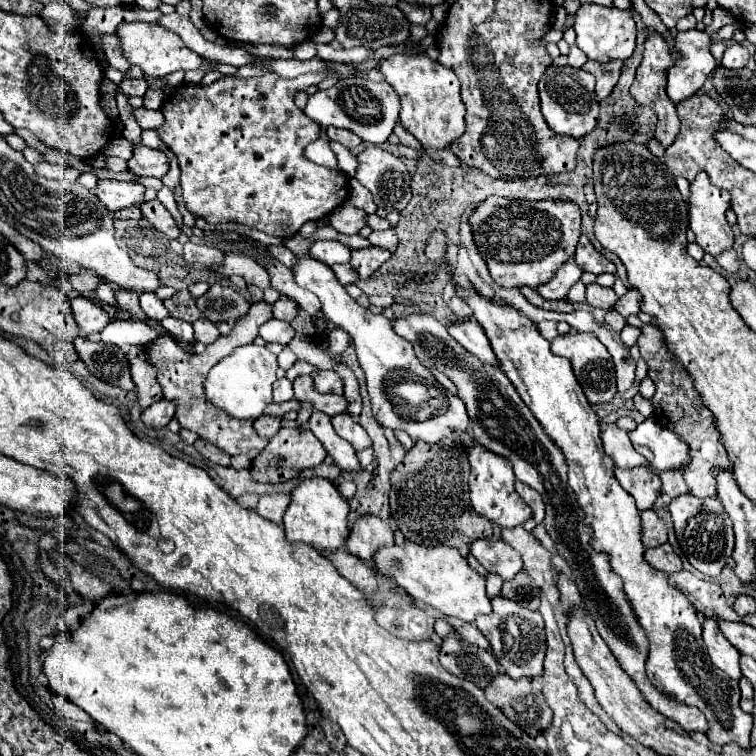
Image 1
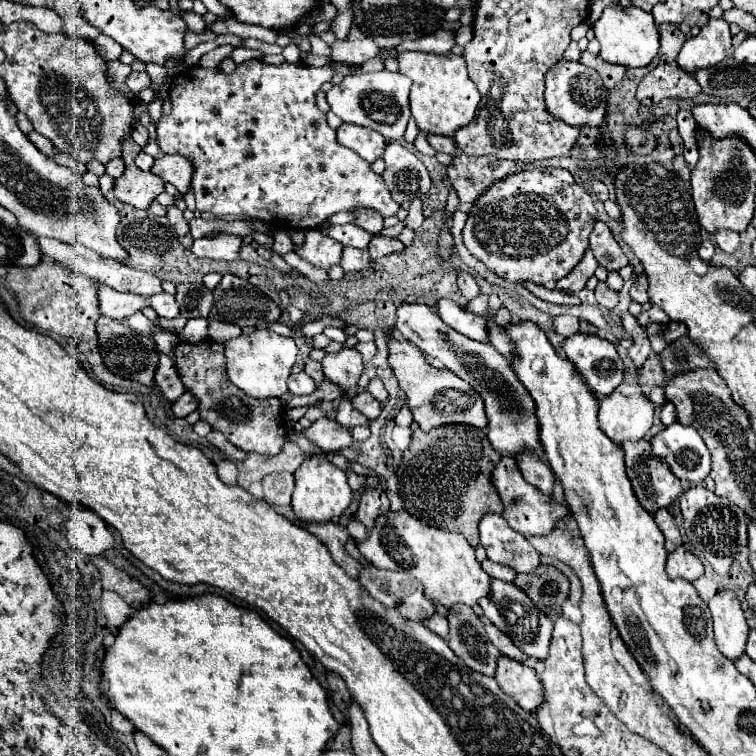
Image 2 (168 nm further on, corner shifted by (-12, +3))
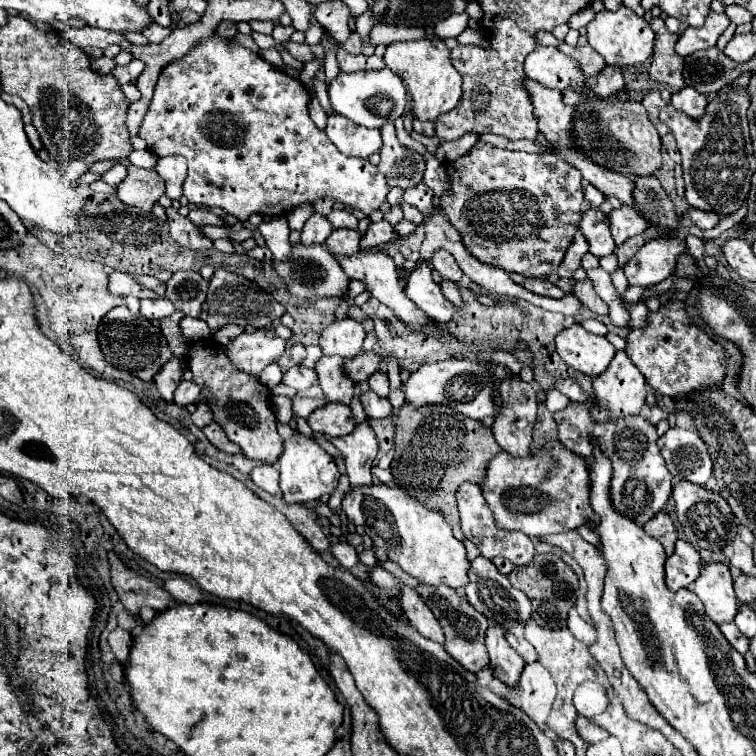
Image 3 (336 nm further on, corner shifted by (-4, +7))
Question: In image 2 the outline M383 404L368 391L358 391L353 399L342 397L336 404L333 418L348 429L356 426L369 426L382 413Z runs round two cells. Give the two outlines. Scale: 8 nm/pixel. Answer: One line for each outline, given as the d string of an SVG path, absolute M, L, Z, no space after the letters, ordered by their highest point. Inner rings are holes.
M358 391L357 395L354 395L353 405L368 418L368 421L375 420L382 413L383 404L372 397L372 394L368 393L368 391Z
M342 397L336 404L333 418L348 429L356 426L369 426L368 418L361 414L353 405L353 399Z

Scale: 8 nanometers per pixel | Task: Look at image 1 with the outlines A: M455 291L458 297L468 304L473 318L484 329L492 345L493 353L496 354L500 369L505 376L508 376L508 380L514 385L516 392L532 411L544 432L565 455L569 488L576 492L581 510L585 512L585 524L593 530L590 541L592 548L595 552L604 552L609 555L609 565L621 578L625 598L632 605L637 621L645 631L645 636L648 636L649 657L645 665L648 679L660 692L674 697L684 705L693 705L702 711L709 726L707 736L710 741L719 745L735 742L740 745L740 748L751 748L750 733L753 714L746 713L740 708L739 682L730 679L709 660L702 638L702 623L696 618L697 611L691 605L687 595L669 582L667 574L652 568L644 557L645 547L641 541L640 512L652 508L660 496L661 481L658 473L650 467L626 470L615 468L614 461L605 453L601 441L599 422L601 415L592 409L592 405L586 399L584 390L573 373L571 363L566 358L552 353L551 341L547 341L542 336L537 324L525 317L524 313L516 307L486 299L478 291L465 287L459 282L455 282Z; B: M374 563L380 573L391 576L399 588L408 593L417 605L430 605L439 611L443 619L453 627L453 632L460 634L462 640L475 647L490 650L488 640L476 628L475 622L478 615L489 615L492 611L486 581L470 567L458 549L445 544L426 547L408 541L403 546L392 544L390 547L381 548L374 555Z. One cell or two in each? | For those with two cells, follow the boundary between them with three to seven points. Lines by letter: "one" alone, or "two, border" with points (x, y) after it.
A: two, border (615, 468), (613, 474), (617, 482), (632, 498), (639, 512)
B: two, border (443, 616), (448, 615), (467, 622), (474, 622)

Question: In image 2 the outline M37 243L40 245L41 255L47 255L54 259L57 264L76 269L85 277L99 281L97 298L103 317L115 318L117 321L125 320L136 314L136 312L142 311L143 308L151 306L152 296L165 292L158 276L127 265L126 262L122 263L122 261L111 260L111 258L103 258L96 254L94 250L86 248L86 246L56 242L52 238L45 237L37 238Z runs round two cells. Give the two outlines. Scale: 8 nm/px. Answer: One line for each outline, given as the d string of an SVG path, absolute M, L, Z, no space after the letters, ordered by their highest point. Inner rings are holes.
M40 237L37 238L37 243L40 245L41 255L47 255L54 259L57 264L68 266L71 269L76 269L85 277L93 278L99 283L104 283L119 292L132 293L141 297L152 297L155 294L165 292L162 288L162 283L158 276L134 268L133 266L122 263L122 261L111 260L111 258L103 258L96 254L94 250L89 250L86 246L80 244L66 244L66 242L56 242L52 238Z
M101 283L97 291L99 308L103 317L125 320L143 308L151 306L151 297L141 297L137 294L119 292Z

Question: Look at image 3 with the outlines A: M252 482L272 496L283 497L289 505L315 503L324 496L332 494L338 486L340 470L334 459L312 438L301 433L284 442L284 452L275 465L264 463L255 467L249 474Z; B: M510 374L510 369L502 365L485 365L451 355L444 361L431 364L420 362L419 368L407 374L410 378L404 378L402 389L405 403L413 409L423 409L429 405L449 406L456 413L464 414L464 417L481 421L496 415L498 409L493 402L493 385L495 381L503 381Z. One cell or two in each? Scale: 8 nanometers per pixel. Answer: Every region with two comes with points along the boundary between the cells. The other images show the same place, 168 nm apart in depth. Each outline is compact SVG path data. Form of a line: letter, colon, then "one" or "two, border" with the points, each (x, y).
A: two, border (276, 464), (279, 488), (282, 495)
B: one

